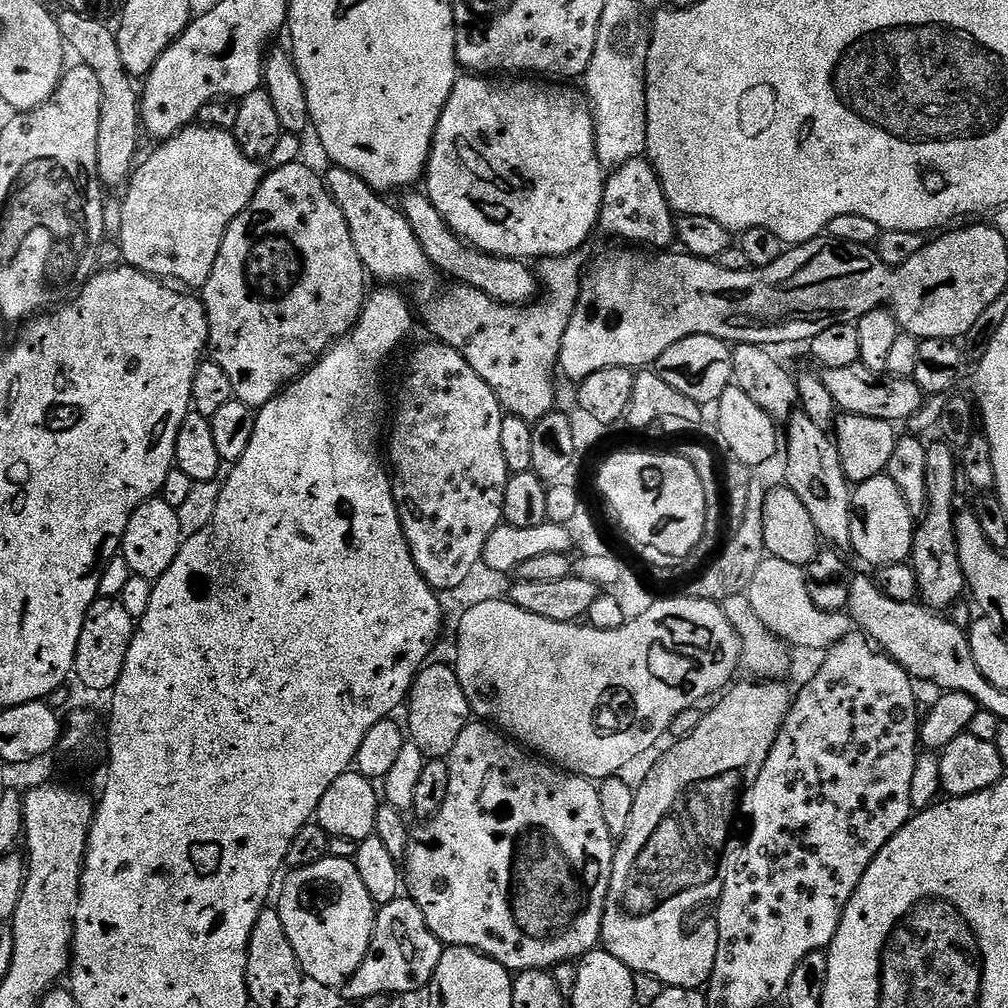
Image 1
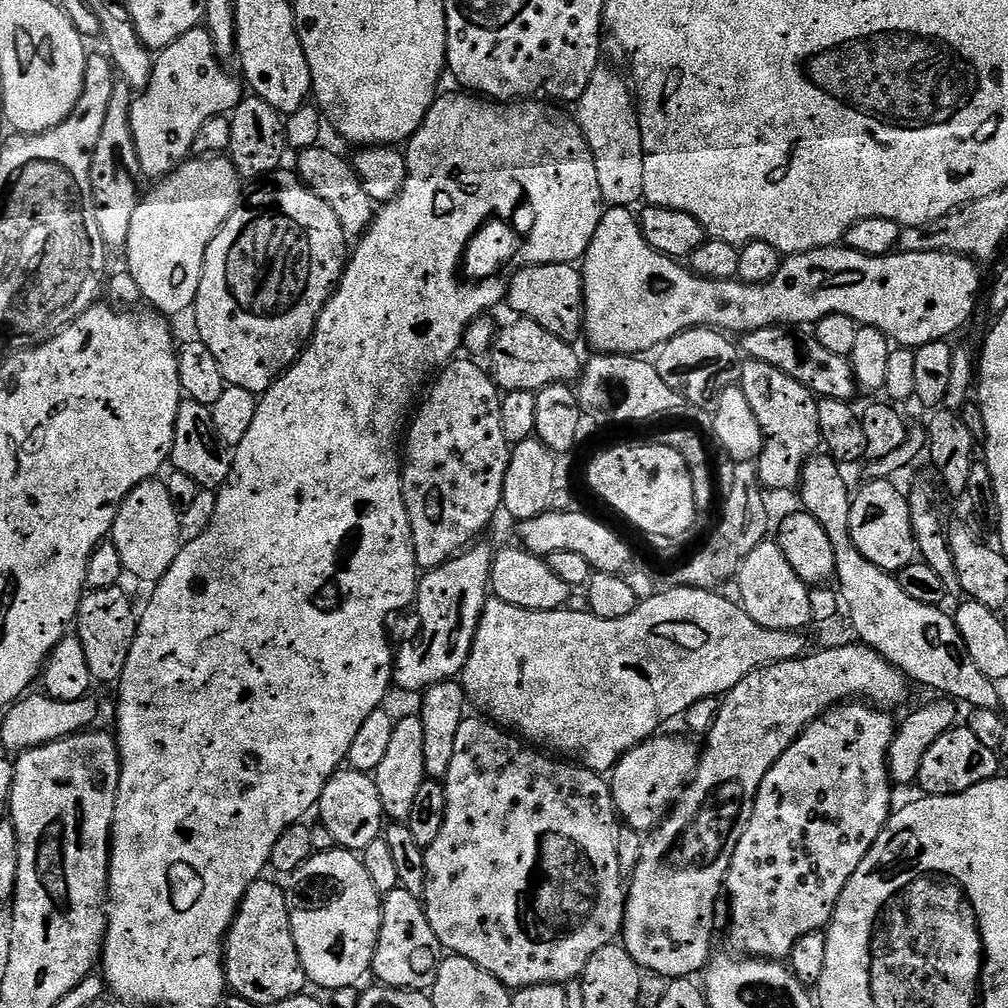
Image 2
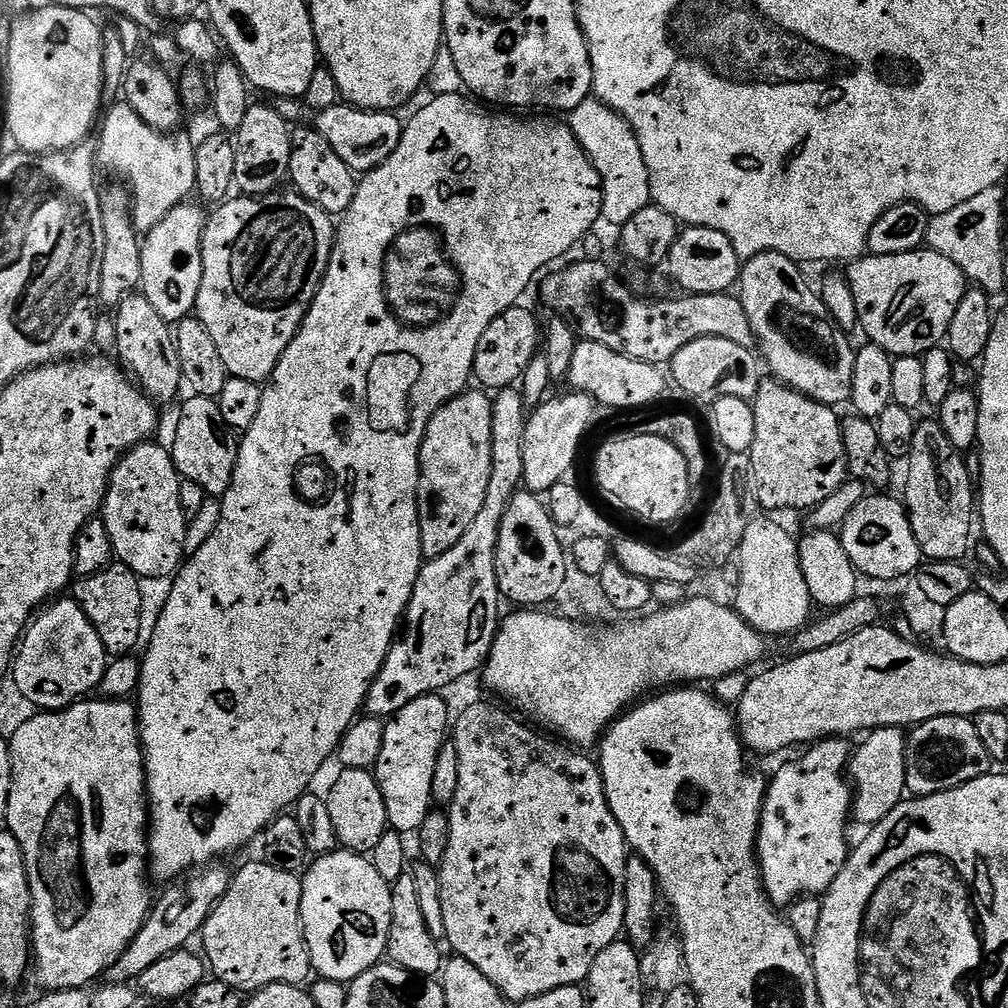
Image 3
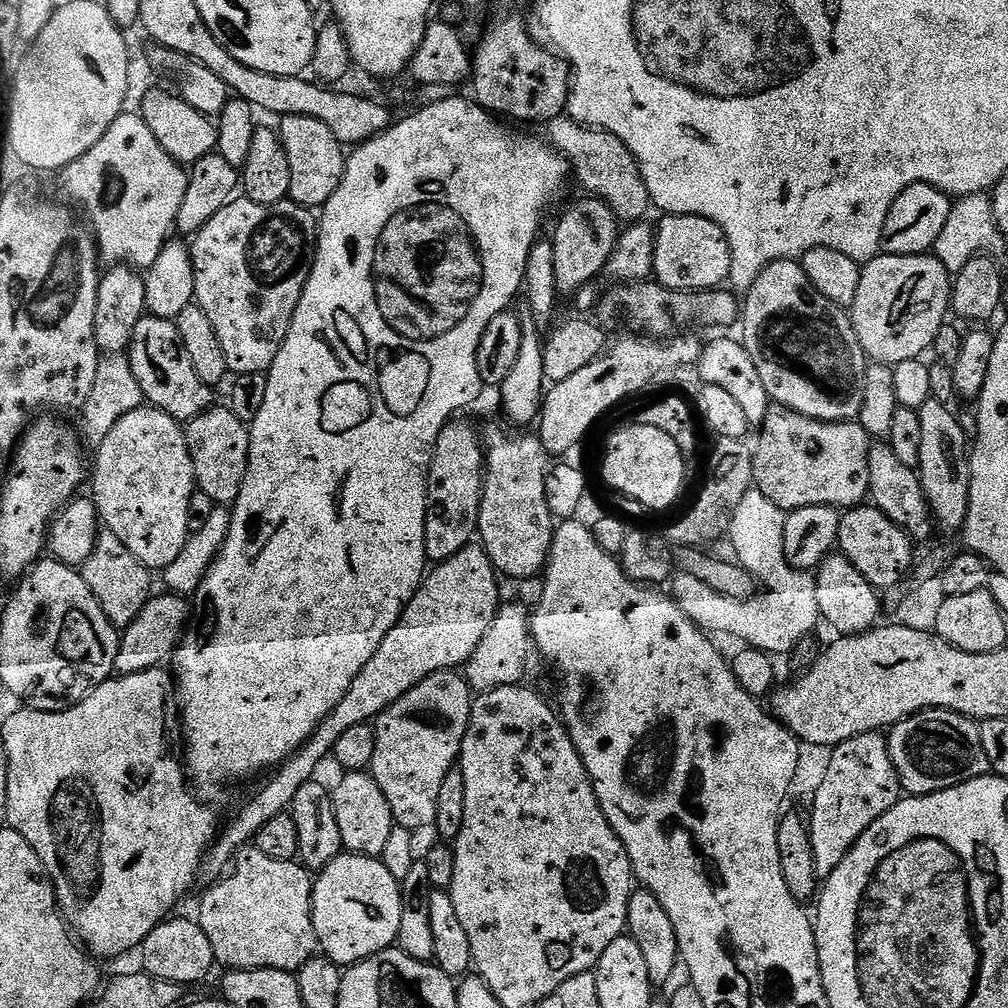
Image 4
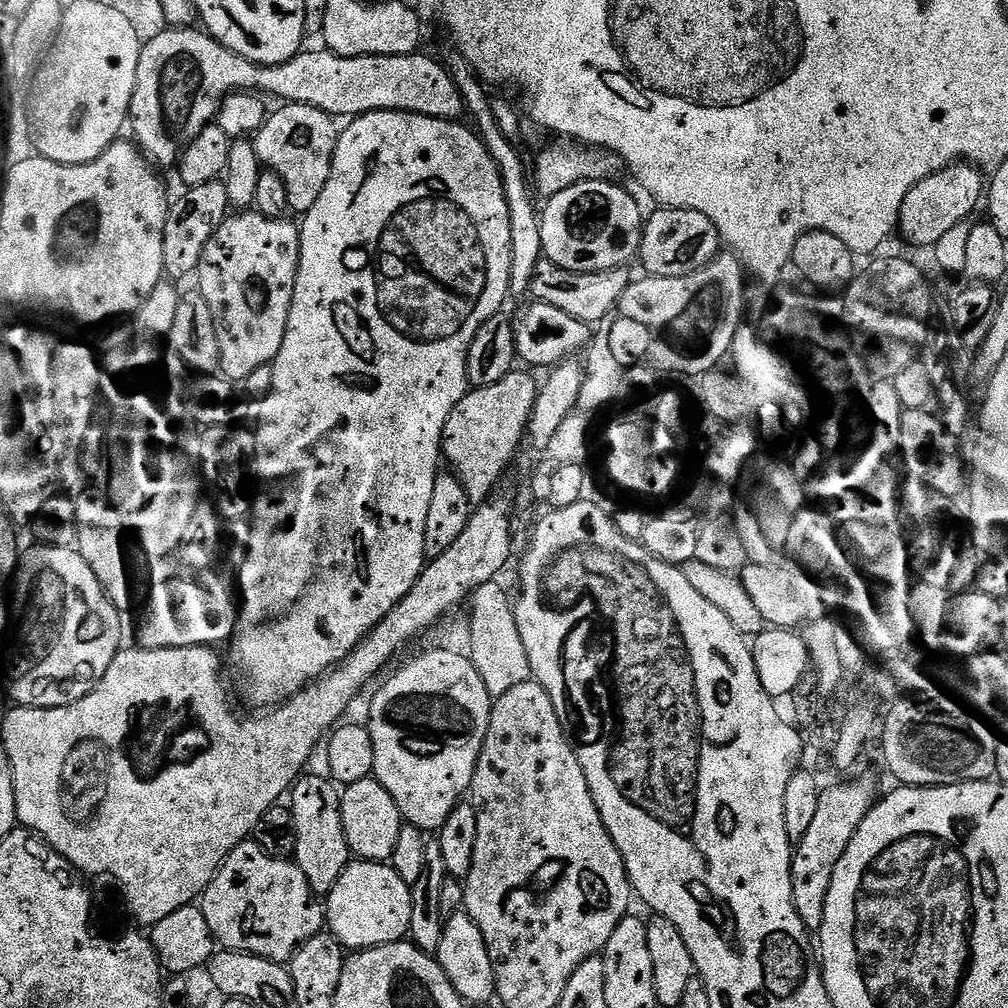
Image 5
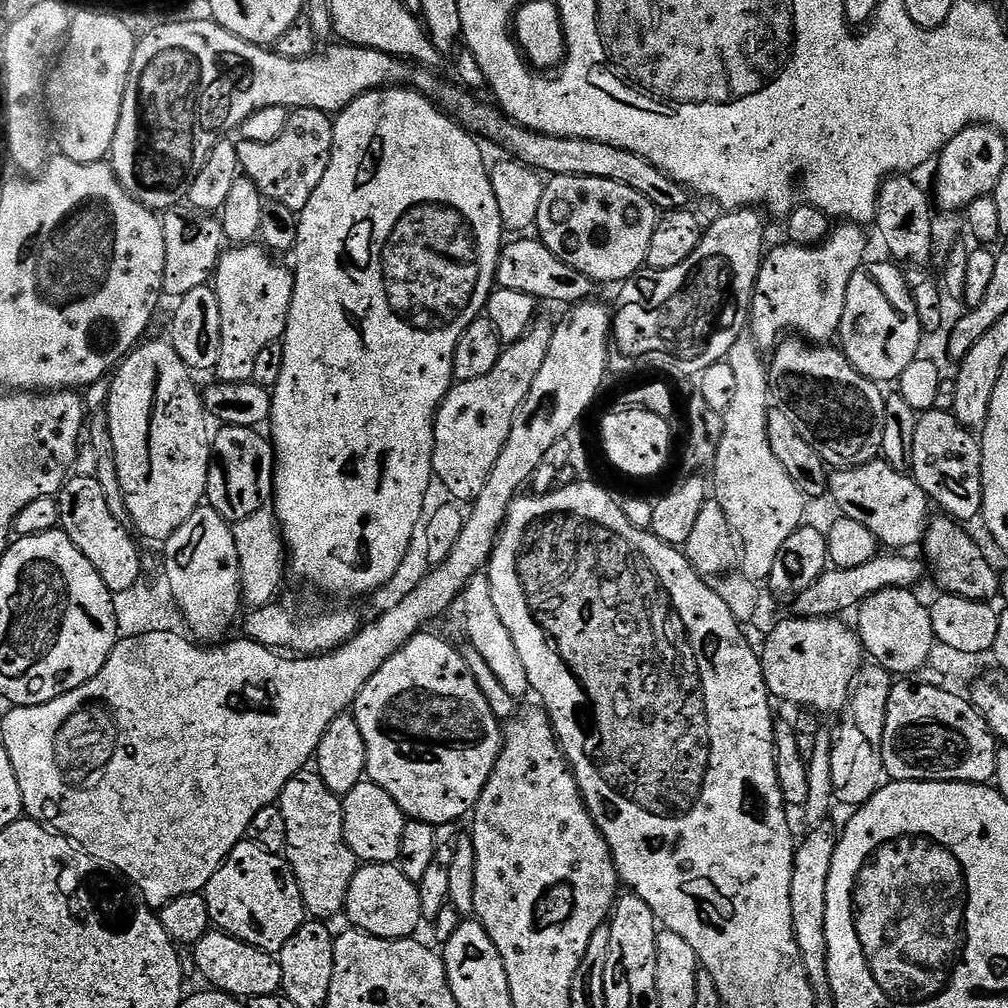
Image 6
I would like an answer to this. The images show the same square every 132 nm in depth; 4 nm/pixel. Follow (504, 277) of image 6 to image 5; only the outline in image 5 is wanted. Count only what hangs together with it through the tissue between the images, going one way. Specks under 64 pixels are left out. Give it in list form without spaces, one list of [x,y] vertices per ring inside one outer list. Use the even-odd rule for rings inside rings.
[[[542,258],[534,268],[530,296],[533,301],[558,306],[558,310],[566,310],[566,314],[571,314],[590,326],[596,326],[616,309],[618,298],[622,298],[622,294],[628,289],[628,270],[623,266],[596,273],[572,273]]]

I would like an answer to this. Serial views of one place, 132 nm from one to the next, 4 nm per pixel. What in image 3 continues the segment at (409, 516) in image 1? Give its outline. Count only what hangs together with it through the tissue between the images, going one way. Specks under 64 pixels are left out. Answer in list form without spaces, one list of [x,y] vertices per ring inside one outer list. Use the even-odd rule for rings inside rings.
[[[466,390],[448,400],[430,418],[420,447],[418,514],[420,555],[425,561],[446,554],[470,530],[470,522],[486,502],[486,486],[492,473],[492,402],[487,391]]]

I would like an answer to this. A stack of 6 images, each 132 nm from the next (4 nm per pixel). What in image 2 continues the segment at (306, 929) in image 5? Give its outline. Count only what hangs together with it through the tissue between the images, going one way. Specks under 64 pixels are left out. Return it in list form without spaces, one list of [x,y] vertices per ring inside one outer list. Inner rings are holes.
[[[261,878],[254,881],[250,890],[246,890],[224,941],[224,975],[228,978],[229,989],[235,995],[250,998],[250,1002],[258,1002],[262,1006],[278,1006],[286,998],[301,995],[307,989],[304,987],[309,987],[310,981],[298,958],[298,946],[294,946],[288,898],[281,885],[279,888],[278,885],[271,884],[268,878]]]

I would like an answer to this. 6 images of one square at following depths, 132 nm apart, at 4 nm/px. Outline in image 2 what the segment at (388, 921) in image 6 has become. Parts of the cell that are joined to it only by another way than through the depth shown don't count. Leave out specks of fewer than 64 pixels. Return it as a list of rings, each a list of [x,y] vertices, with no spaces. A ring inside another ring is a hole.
[[[337,846],[330,852],[317,852],[298,870],[287,877],[286,895],[290,926],[294,934],[294,946],[298,946],[298,958],[304,972],[313,985],[335,990],[340,987],[355,988],[359,980],[369,975],[376,943],[380,933],[380,902],[382,894],[370,882],[363,859],[355,852],[345,852]]]

